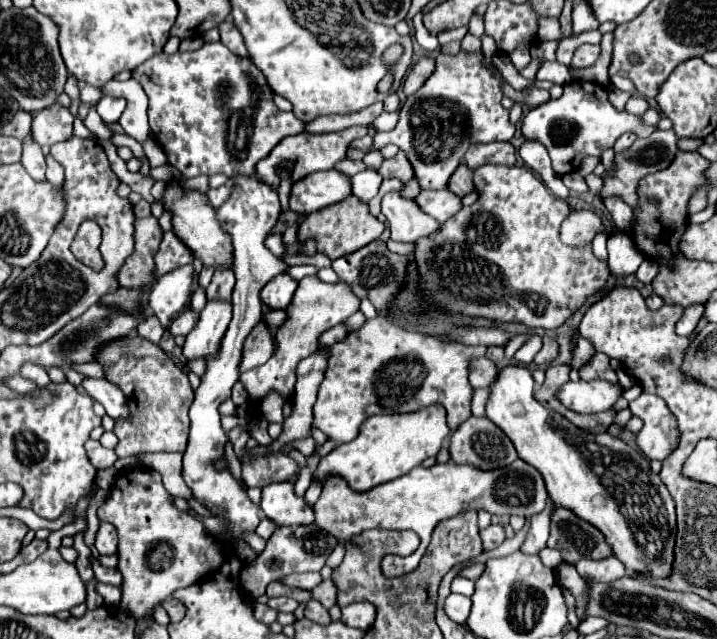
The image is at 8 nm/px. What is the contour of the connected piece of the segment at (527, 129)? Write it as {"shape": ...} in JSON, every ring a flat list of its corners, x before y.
{"shape":[[571,82,565,86,565,92,557,100,549,100,541,106,535,106,523,116,521,132,525,138,535,138,547,148,553,170,557,174,567,174,579,168,581,158,587,154,601,156,601,152,615,144,623,132,635,132,637,138,647,138,655,126,645,126,637,116,627,112,617,112,607,100,607,90,593,82]]}

